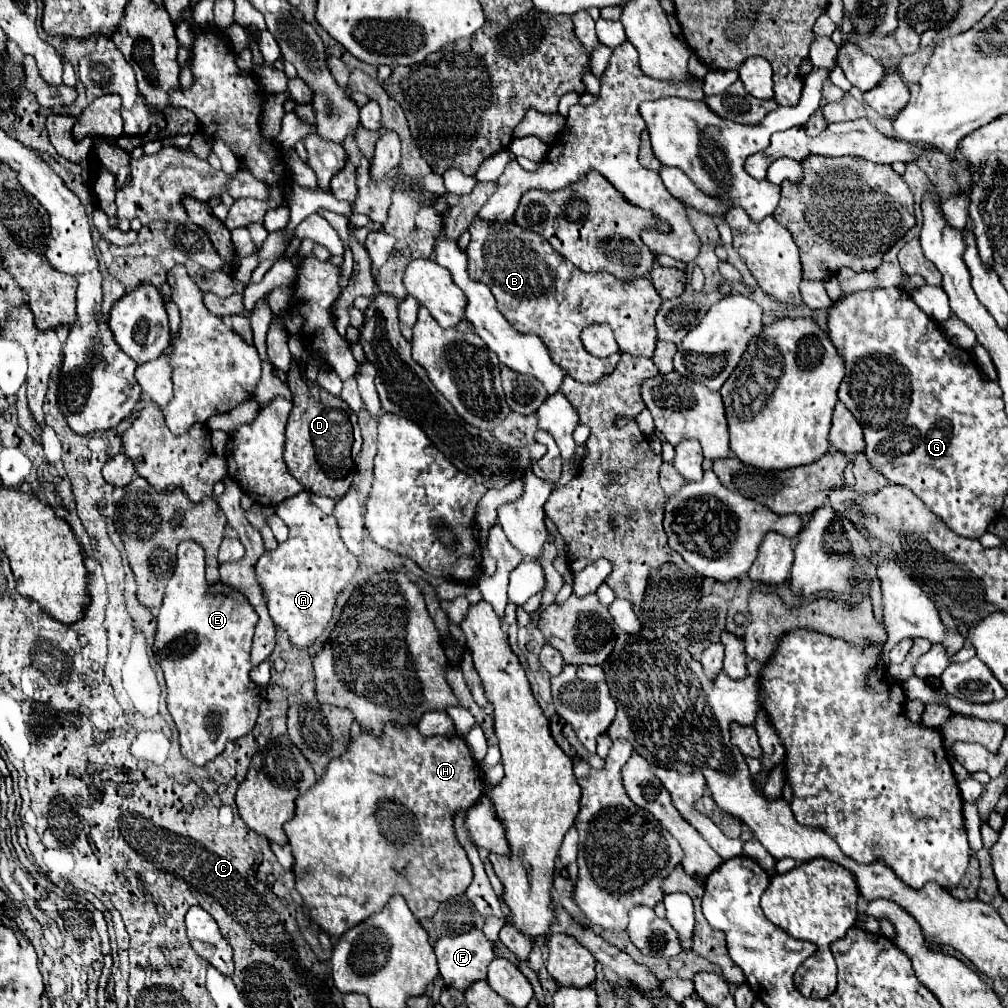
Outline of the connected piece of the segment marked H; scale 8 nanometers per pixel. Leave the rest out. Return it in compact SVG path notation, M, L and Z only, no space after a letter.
M384 723L384 731L380 735L372 735L372 731L362 731L360 735L350 739L348 751L344 755L332 759L332 763L328 763L322 779L316 781L312 785L312 789L308 789L306 793L302 793L296 799L296 817L284 825L284 831L286 831L290 847L292 847L292 855L294 855L296 889L304 899L304 907L308 909L310 919L314 923L318 923L318 927L322 931L326 931L328 935L340 937L348 929L352 929L354 925L358 925L360 921L370 917L372 913L378 913L388 903L388 899L396 893L400 893L406 899L406 903L408 903L410 911L416 915L416 919L432 917L436 913L436 909L440 907L440 901L446 901L450 897L464 893L468 889L468 885L472 883L474 873L472 873L472 865L470 865L470 859L468 859L464 847L456 839L454 815L458 811L470 809L476 803L476 799L482 795L482 789L484 789L482 771L478 771L478 765L468 749L464 737L458 737L458 735L454 735L454 737L424 737L418 733L416 725L396 727L396 723Z

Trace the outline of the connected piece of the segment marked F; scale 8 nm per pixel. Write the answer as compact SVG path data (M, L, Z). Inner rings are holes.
M470 929L458 937L442 937L434 945L438 969L446 985L466 991L468 985L486 977L486 969L494 959L492 943L482 929Z

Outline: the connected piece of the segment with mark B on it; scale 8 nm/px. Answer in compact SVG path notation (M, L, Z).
M476 215L468 231L468 275L488 285L496 297L498 311L510 325L520 333L538 335L550 349L554 363L560 363L572 379L592 385L610 375L620 359L618 353L598 359L584 349L580 333L594 323L608 323L612 327L620 351L642 357L654 355L658 341L654 317L662 299L648 277L622 283L606 271L584 273L558 255L542 235L524 231L514 221L488 223Z

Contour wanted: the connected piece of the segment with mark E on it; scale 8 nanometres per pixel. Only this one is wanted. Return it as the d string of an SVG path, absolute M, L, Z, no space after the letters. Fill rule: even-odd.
M188 539L182 541L176 555L176 569L166 585L164 603L158 613L158 633L154 651L160 657L160 665L164 669L166 687L168 687L168 709L176 721L180 731L180 747L182 755L190 759L194 765L206 765L216 755L220 755L228 741L240 739L248 735L258 717L258 697L252 689L252 681L248 677L250 665L250 649L254 627L258 623L258 613L252 603L244 595L242 589L236 589L226 583L208 583L206 581L206 563L204 549L200 543Z

